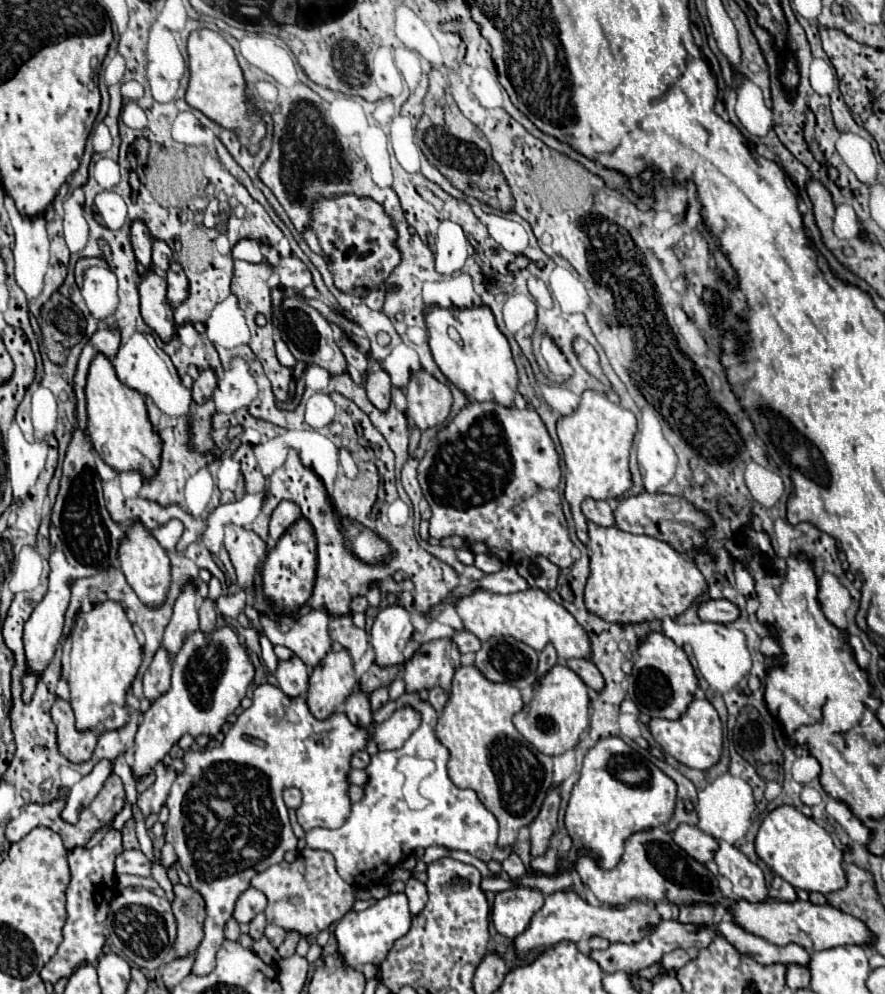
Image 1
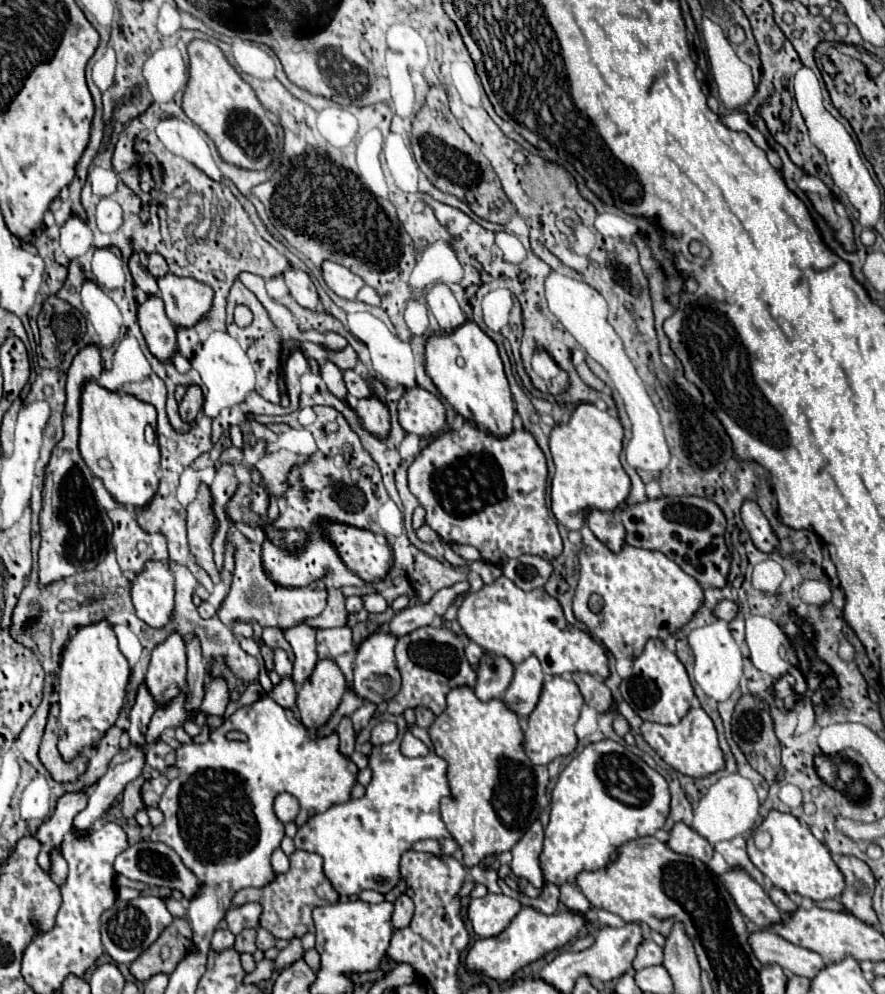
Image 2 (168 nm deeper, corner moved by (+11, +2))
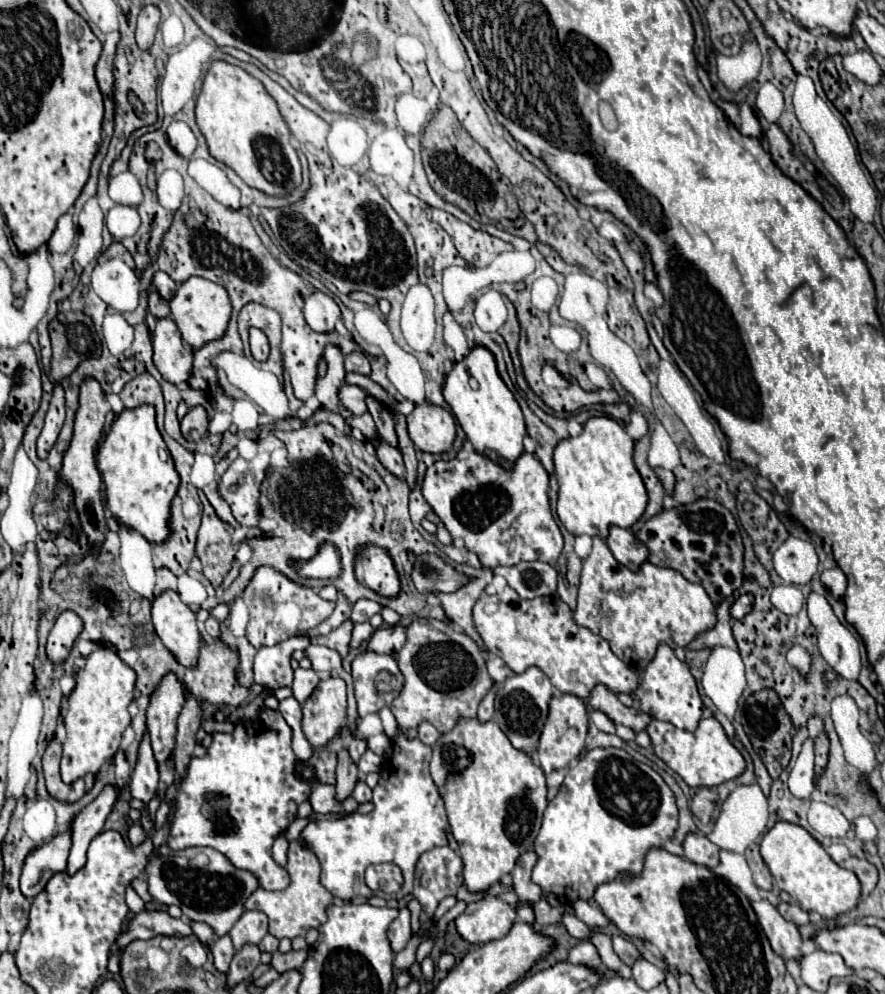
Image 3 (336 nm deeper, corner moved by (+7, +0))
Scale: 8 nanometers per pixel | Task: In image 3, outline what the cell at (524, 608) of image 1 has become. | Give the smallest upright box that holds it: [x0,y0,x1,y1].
[474,588,638,700]

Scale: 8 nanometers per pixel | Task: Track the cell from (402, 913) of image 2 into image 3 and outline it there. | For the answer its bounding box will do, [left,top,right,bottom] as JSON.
[388,908,412,952]

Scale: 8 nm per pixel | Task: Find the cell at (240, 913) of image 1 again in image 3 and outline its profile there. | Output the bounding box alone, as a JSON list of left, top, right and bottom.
[230,910,268,950]

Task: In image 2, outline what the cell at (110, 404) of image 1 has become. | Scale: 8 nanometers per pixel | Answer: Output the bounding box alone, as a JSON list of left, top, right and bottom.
[80,382,160,508]

